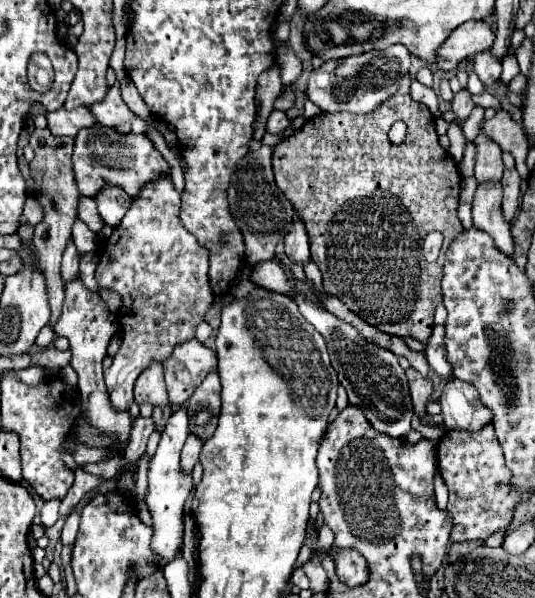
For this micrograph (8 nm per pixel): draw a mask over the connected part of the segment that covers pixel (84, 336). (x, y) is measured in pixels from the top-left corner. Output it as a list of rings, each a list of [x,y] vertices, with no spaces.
[[[80,279],[66,283],[66,297],[64,297],[64,307],[60,321],[54,327],[56,335],[62,335],[70,341],[70,351],[72,351],[72,367],[78,373],[78,389],[80,389],[80,401],[82,401],[82,417],[98,429],[102,435],[114,435],[116,441],[104,449],[108,453],[112,451],[122,451],[128,443],[128,433],[130,433],[130,413],[116,413],[110,407],[108,401],[108,391],[102,379],[102,359],[106,355],[106,347],[110,337],[116,333],[116,315],[108,311],[104,301],[100,299],[98,293],[90,293],[84,289]]]

